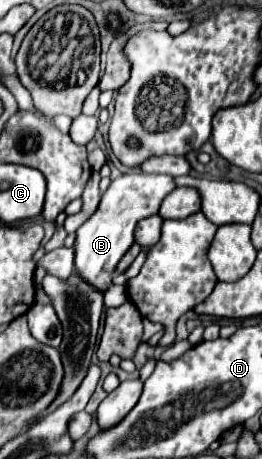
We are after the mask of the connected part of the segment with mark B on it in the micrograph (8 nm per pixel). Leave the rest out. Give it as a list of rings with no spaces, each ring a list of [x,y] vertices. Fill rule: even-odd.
[[[121,175],[111,181],[109,189],[103,193],[99,209],[77,229],[75,239],[75,273],[97,291],[105,293],[113,285],[113,273],[121,257],[133,245],[133,231],[139,219],[151,217],[159,211],[161,201],[173,191],[173,177],[167,175]]]

